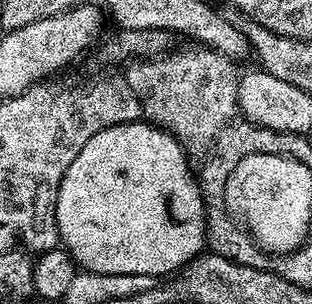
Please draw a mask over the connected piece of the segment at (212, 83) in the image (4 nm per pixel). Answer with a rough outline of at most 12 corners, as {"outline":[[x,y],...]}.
{"outline":[[200,43],[130,60],[144,120],[205,153],[239,69]]}

